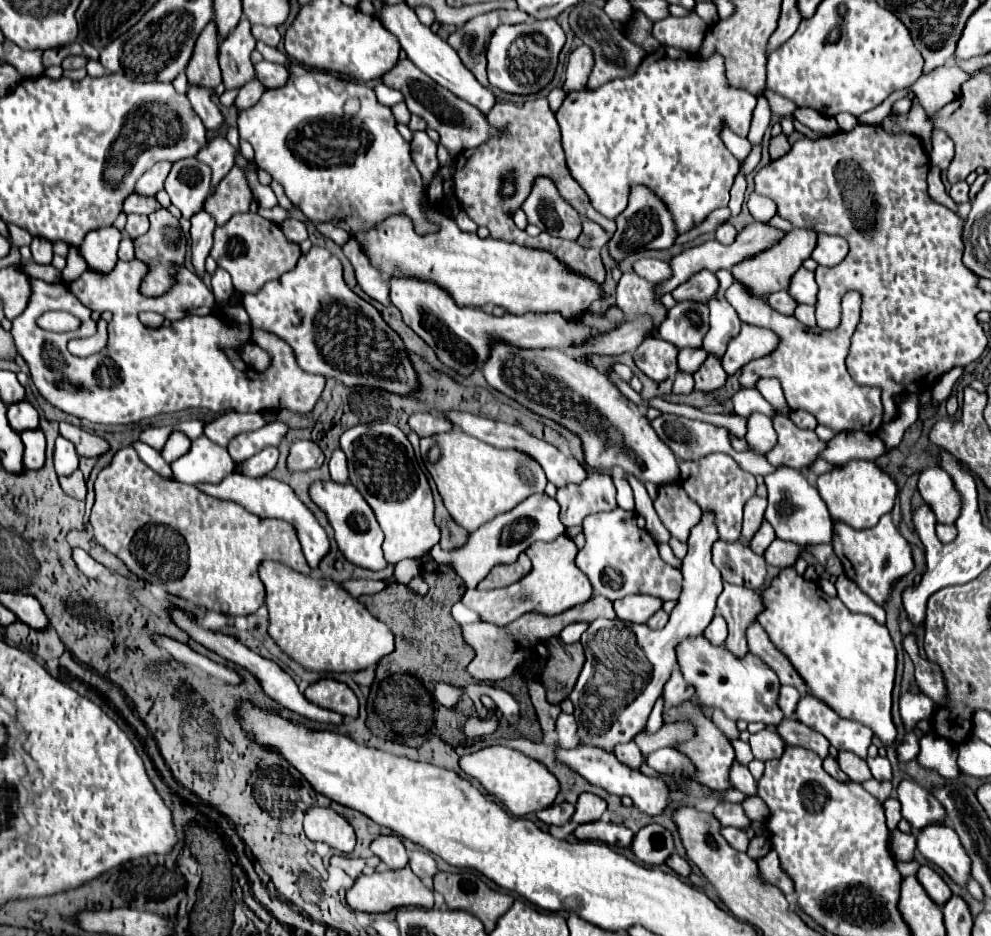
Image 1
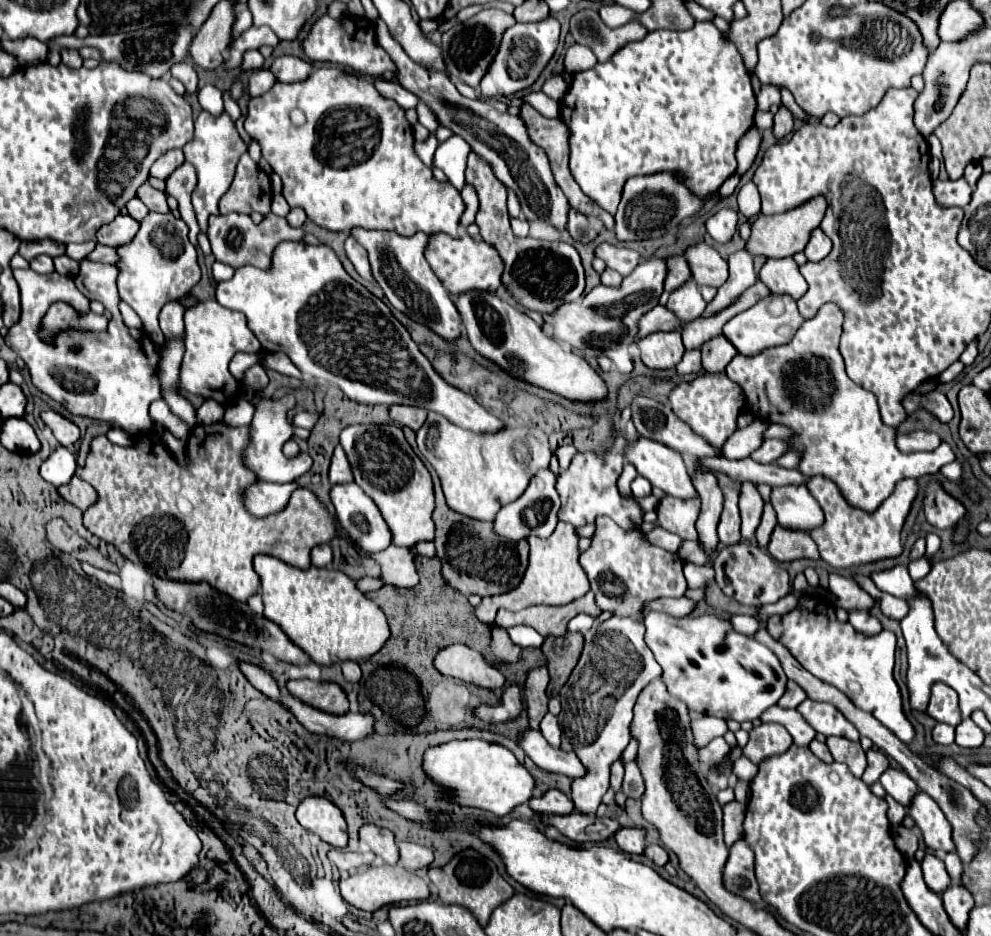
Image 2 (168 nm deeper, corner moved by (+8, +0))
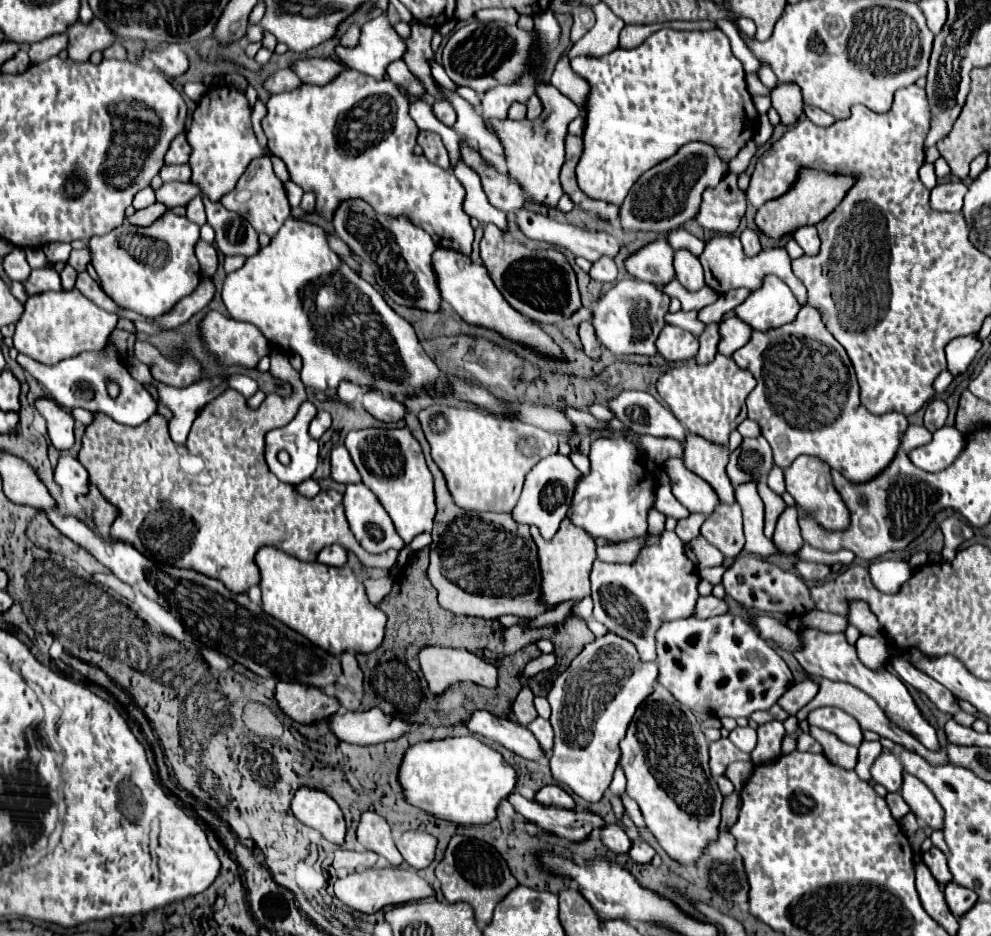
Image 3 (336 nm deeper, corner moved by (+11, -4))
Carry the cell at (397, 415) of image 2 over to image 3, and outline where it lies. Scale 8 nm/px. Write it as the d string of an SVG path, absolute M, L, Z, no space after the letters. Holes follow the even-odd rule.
M368 392L368 394L364 394L362 396L362 406L374 418L378 418L382 422L398 422L406 414L402 402L398 402L394 398L388 398L386 394L380 394L380 392Z

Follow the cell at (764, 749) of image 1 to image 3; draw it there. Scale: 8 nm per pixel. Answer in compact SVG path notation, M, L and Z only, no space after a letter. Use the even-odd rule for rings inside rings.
M766 722L758 726L758 746L752 752L754 764L766 764L780 758L780 744L786 736L782 722Z

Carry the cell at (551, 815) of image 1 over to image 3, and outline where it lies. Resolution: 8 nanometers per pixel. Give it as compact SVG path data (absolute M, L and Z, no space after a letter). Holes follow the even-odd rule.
M544 786L538 794L536 794L536 802L544 804L544 806L562 806L562 808L574 808L574 800L572 796L562 790L560 786Z

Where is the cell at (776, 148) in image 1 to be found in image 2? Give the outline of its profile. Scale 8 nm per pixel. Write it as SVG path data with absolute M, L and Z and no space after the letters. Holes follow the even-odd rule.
M781 106L779 112L775 114L773 136L775 136L777 140L783 140L791 130L793 130L793 116L791 116L791 112L789 112L785 106Z

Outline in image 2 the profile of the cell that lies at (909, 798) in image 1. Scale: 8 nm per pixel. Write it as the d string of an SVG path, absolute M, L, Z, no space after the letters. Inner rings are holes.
M887 768L883 772L883 776L879 778L879 782L883 784L883 788L887 790L889 796L893 796L899 804L903 804L905 808L911 806L911 798L915 798L915 794L919 792L919 788L915 786L915 782L899 768Z

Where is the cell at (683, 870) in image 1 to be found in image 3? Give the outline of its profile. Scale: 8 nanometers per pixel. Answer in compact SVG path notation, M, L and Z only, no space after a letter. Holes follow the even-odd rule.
M642 838L634 840L634 842L632 842L632 848L628 850L628 856L630 856L634 862L638 862L638 864L646 864L646 862L650 862L654 854L656 854L654 848L652 848L648 842L644 842Z

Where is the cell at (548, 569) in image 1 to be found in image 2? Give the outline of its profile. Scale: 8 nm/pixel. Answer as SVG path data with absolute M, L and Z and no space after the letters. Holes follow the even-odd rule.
M559 522L555 532L545 540L541 540L537 536L529 536L527 538L527 542L529 542L529 566L523 574L521 584L515 590L509 590L505 594L485 596L481 600L481 604L475 606L475 616L485 624L493 624L495 614L501 608L517 612L517 610L523 610L523 608L533 606L533 604L559 606L559 604L569 604L569 602L581 598L583 594L587 594L589 580L577 562L577 558L579 558L577 540L579 540L579 536L575 534L575 528L571 524L565 524L565 522Z

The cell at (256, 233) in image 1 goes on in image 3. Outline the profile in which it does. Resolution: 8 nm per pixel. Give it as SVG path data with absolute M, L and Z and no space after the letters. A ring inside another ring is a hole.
M204 198L206 214L208 214L208 224L216 232L216 248L226 254L242 254L246 258L254 256L258 252L258 234L250 226L248 220L240 214L232 214L230 210L224 210L222 202L212 202Z

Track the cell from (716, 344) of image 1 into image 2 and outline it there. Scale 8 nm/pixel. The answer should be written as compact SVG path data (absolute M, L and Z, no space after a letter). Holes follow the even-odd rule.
M739 250L729 256L729 280L717 290L717 296L707 304L707 310L701 314L705 318L711 318L711 314L719 314L719 310L725 310L735 302L747 286L753 286L757 282L755 270L753 270L753 258L749 252Z

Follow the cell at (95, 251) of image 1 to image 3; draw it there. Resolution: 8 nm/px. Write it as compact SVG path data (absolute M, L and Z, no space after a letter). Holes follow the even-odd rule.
M154 202L152 206L144 208L144 210L136 210L128 220L130 224L138 224L138 226L150 226L152 222L156 222L164 212L168 212L168 208L162 202Z

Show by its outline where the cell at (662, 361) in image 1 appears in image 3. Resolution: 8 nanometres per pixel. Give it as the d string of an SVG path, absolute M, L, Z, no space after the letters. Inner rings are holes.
M664 326L664 330L660 332L660 338L656 342L658 352L672 362L680 362L680 360L690 360L696 356L696 346L700 346L696 342L696 336L680 330L678 326Z

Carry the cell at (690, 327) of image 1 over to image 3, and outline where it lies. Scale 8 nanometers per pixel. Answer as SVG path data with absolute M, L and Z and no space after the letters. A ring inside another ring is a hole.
M676 250L674 254L674 268L676 278L688 288L688 290L700 290L704 286L704 272L702 264L694 254L688 254L688 250Z

